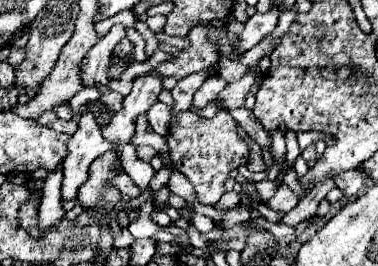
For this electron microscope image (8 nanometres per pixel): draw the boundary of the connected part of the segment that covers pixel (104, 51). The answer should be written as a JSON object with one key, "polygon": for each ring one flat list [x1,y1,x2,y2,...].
{"polygon":[[116,24,90,52,86,54,86,60,82,60,82,84,84,86,104,86,108,84,108,64,110,54,116,48,116,44,126,36,126,26]]}

